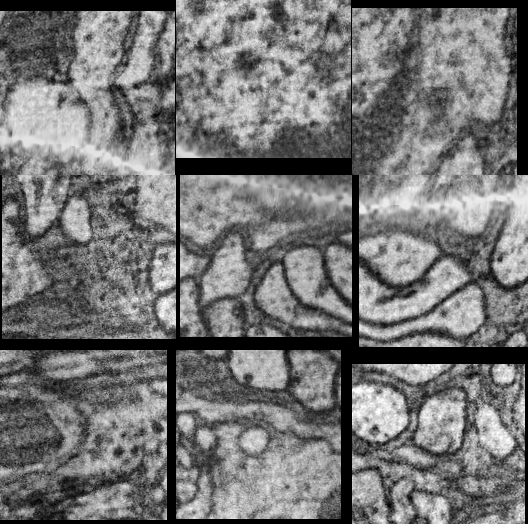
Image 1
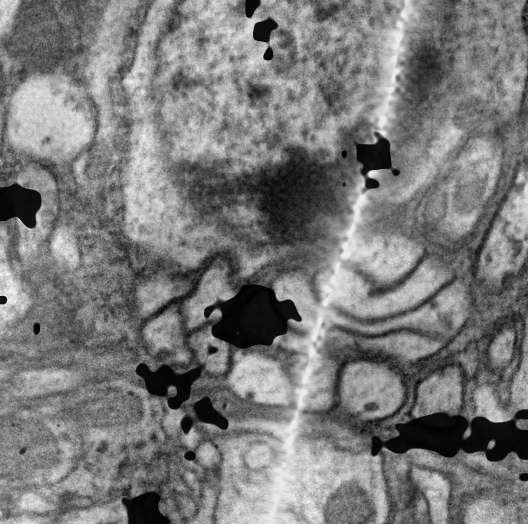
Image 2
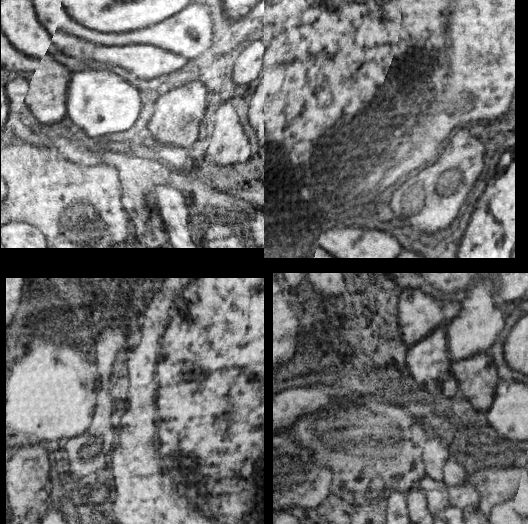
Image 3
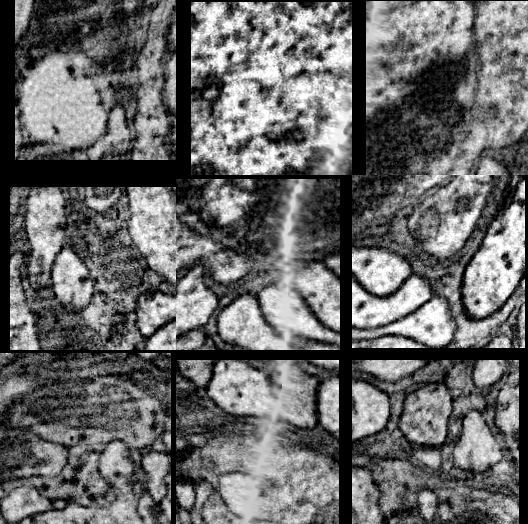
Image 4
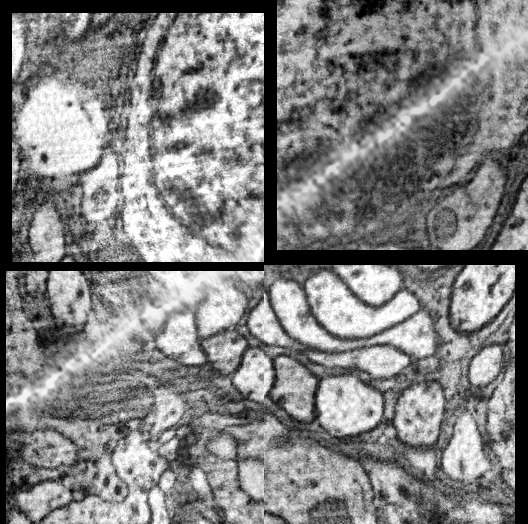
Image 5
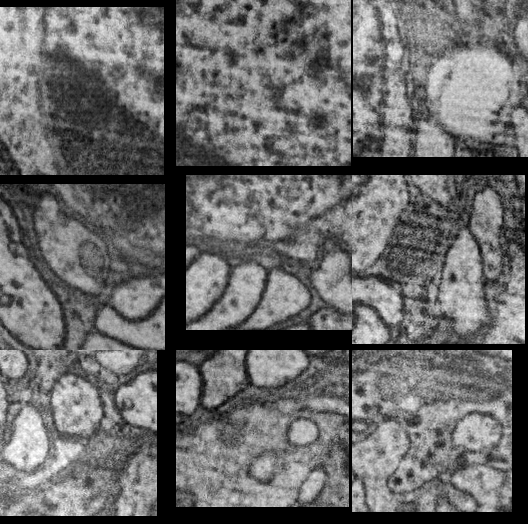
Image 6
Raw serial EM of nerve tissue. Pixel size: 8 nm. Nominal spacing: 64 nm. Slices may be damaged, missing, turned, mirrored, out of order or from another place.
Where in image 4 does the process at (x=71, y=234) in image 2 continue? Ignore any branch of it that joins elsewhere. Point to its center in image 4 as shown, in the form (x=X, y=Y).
(x=73, y=285)

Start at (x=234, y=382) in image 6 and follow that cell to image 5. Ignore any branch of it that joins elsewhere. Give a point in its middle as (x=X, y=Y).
(x=295, y=388)

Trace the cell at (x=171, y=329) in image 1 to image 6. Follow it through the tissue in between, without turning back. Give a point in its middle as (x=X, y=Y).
(x=367, y=332)

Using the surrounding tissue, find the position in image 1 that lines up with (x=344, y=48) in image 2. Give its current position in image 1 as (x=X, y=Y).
(x=337, y=21)

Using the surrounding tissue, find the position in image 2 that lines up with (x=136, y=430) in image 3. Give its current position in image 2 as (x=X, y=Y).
(x=138, y=147)

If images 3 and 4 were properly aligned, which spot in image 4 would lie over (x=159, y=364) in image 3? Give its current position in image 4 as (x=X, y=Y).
(x=168, y=61)

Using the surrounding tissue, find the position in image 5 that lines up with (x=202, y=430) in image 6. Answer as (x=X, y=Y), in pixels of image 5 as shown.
(x=308, y=443)

